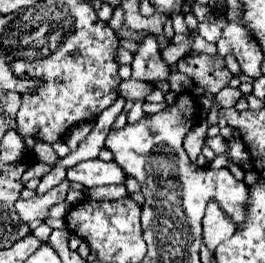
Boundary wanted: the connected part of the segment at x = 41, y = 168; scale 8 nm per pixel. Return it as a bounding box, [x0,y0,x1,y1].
[24,161,52,183]

